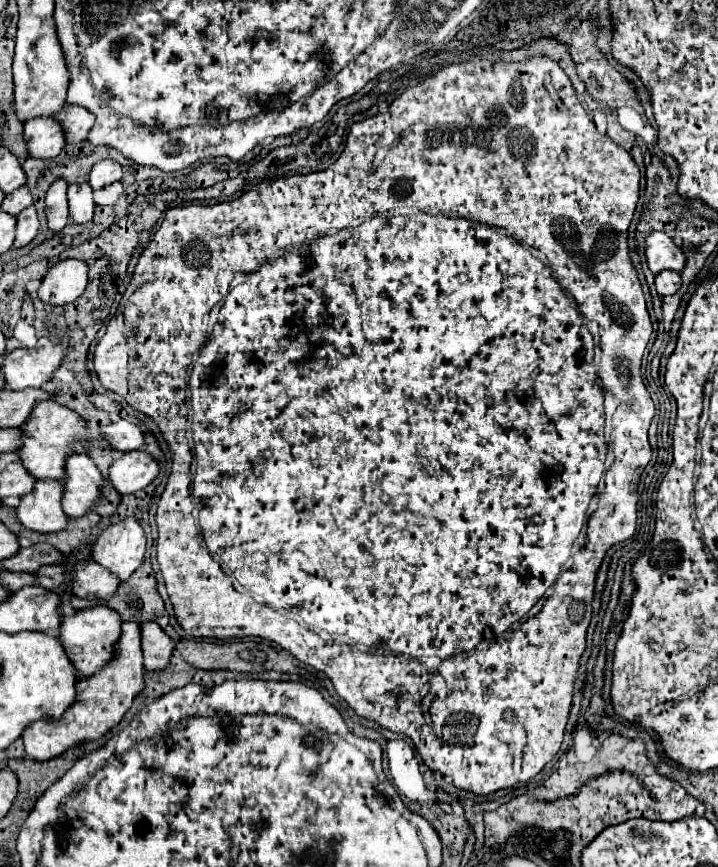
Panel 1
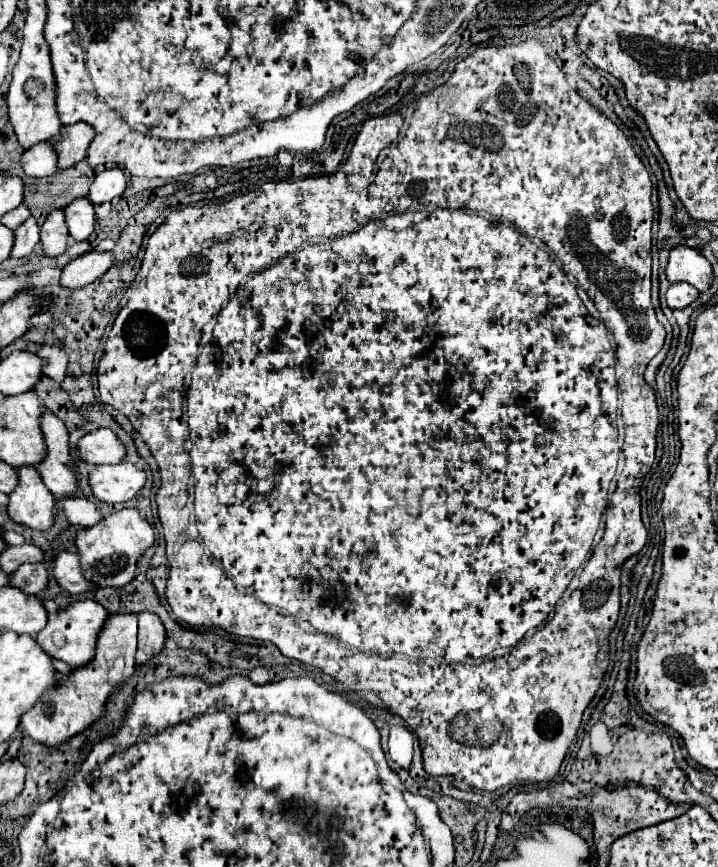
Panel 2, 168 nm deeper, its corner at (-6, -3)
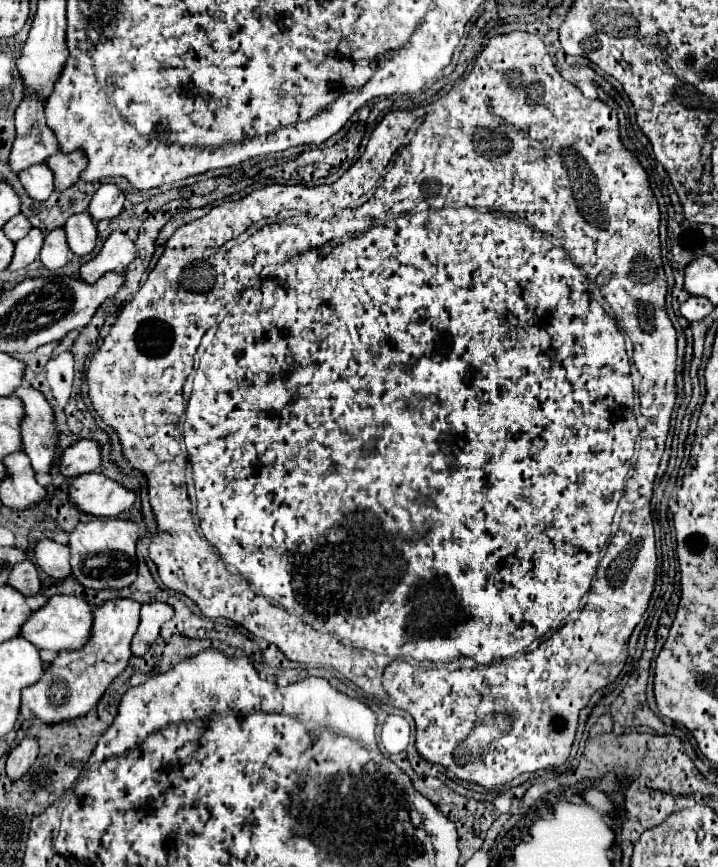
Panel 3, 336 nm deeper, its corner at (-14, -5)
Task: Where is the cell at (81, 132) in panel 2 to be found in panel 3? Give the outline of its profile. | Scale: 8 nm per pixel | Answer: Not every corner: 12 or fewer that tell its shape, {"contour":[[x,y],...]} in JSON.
{"contour":[[57,151],[47,161],[55,191],[77,183],[87,165],[83,153]]}

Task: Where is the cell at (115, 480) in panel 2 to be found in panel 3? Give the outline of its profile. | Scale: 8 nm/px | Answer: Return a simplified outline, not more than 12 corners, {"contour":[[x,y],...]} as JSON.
{"contour":[[103,473],[69,481],[81,513],[115,517],[137,499]]}

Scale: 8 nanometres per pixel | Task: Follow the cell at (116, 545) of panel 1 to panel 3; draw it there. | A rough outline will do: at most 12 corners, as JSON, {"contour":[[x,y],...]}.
{"contour":[[79,523],[71,573],[87,589],[135,581],[137,523]]}

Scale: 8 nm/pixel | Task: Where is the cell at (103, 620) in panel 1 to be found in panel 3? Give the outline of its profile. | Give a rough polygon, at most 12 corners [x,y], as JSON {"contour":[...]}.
{"contour":[[53,595],[19,635],[59,653],[83,647],[93,607],[83,597]]}

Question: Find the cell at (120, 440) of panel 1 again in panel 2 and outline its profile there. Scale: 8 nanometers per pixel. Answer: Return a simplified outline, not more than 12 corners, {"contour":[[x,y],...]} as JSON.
{"contour":[[111,429],[79,441],[79,457],[93,465],[127,461],[127,447]]}

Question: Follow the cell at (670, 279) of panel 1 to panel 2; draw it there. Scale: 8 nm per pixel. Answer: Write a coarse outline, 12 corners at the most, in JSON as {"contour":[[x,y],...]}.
{"contour":[[689,283],[669,285],[665,297],[671,309],[683,309],[699,291]]}

